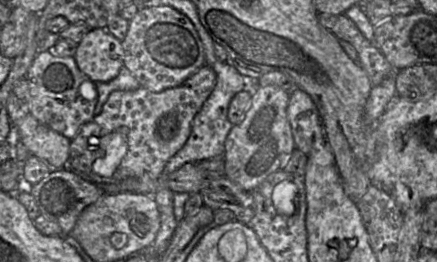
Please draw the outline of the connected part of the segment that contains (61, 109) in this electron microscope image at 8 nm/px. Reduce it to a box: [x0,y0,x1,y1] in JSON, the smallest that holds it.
[26,50,98,140]

